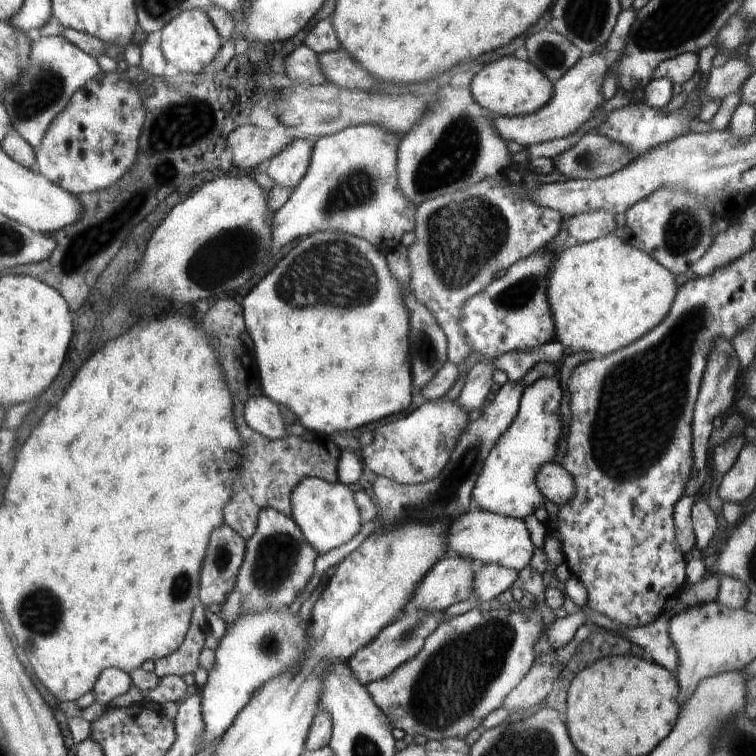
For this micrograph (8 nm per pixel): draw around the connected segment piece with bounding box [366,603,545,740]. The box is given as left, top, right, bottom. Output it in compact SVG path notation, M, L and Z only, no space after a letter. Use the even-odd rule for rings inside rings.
M536 603L532 607L522 608L524 614L498 614L498 610L494 608L488 608L485 605L480 607L474 607L470 611L450 618L450 620L442 620L437 630L434 630L424 643L424 648L412 660L404 662L400 668L397 668L388 676L388 678L382 678L382 680L374 680L367 684L368 692L374 700L374 704L382 710L386 715L386 718L390 720L390 724L393 728L400 728L404 730L406 734L411 734L413 737L422 734L428 740L442 740L443 738L466 738L466 734L471 730L476 730L479 726L482 726L482 721L490 712L500 708L504 704L504 699L511 690L514 690L515 686L528 674L531 666L535 662L535 645L542 637L543 630L545 629L544 621Z

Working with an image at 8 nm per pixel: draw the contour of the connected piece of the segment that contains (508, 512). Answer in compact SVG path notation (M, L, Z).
M555 377L536 379L532 386L526 386L526 390L521 394L519 409L514 422L500 436L494 448L488 454L488 458L484 461L484 466L478 475L478 480L476 480L476 484L472 489L472 498L478 502L480 508L488 510L488 512L494 512L494 514L525 520L526 516L533 514L540 506L544 507L546 499L536 486L536 470L542 464L554 462L553 458L556 456L556 450L558 450L558 442L562 439L564 432L560 416L561 402L562 387L560 387L560 382Z

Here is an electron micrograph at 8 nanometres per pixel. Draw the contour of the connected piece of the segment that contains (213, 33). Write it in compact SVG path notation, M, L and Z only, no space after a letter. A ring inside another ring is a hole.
M186 10L172 18L158 33L160 46L167 62L171 62L180 73L202 73L212 64L224 42L210 17L203 10Z

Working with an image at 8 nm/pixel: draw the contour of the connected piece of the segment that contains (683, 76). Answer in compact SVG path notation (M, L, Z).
M684 53L660 62L650 80L667 78L673 85L686 84L696 74L699 62L698 55L698 53Z

